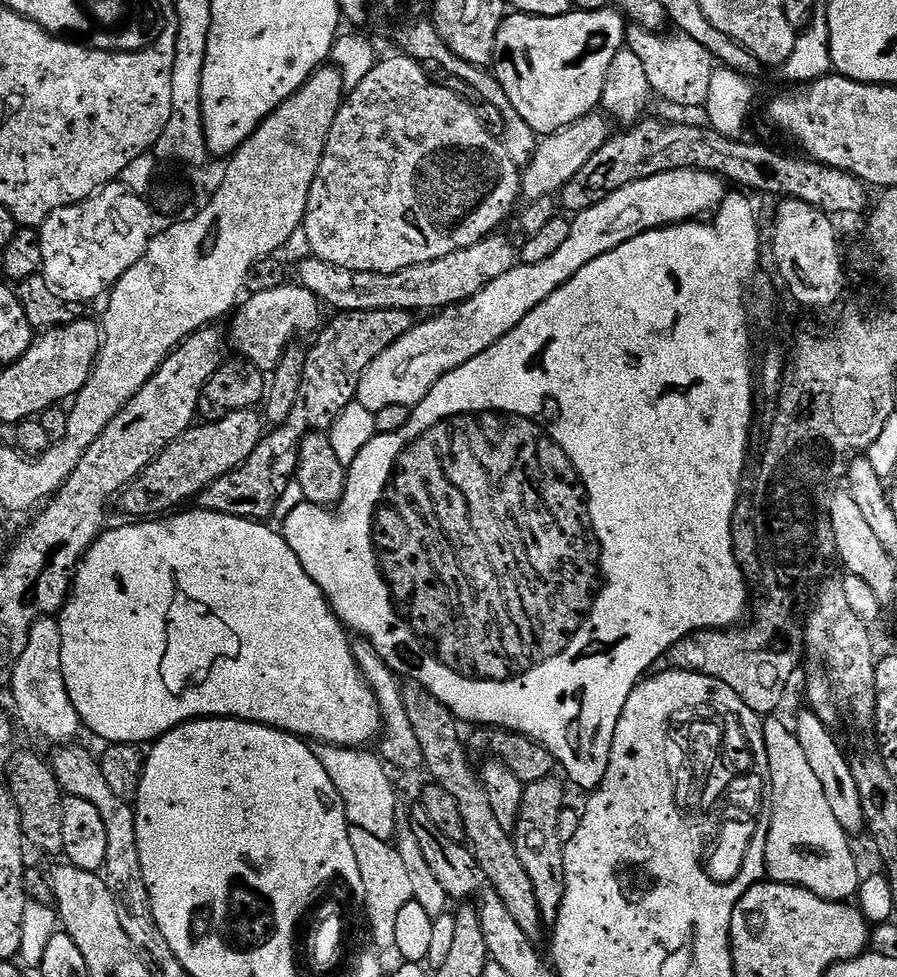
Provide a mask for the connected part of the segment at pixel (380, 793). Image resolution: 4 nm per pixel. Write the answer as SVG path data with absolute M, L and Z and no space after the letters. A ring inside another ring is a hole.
M317 743L314 751L342 798L349 825L366 830L377 838L395 841L398 831L396 790L383 762L374 753L368 752L372 750L339 748L333 744Z

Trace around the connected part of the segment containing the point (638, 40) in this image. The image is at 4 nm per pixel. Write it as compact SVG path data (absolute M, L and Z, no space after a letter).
M630 24L625 27L625 47L641 59L646 78L649 79L655 95L661 95L666 101L680 108L701 109L707 102L716 61L706 46L699 45L684 33L673 33L665 35L664 32Z

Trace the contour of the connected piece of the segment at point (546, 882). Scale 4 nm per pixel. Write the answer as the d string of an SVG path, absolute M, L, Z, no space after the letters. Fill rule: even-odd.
M551 775L525 787L520 817L514 833L518 856L522 866L526 868L526 873L530 876L530 881L533 882L541 914L548 922L555 922L558 918L566 890L566 878L564 877L565 841L560 838L560 818L566 811L566 805L564 805L565 781L556 779L555 775Z

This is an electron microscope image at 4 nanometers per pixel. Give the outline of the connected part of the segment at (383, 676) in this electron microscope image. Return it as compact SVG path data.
M356 638L352 640L352 653L356 658L356 664L360 672L366 678L366 682L372 687L376 694L376 704L380 707L380 718L382 721L382 739L379 741L380 752L396 768L404 772L412 772L415 768L423 769L424 758L422 747L419 745L418 737L414 732L414 726L410 724L409 715L403 706L403 694L401 692L401 681L390 666L374 650L372 643L367 638Z

